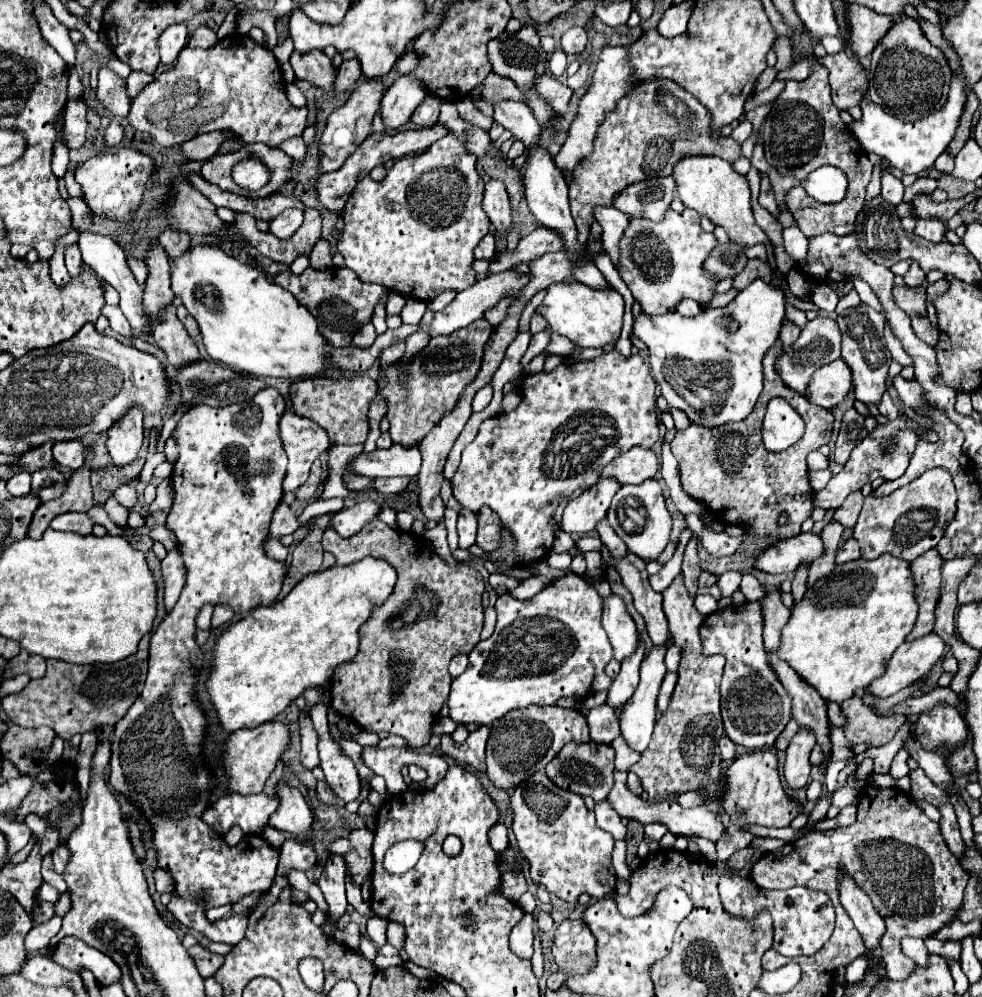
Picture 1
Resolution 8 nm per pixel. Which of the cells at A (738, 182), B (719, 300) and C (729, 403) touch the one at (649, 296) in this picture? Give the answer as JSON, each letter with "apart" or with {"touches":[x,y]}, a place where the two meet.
{"A":{"touches":[694,210]},"B":{"touches":[709,300]},"C":{"touches":[657,314]}}

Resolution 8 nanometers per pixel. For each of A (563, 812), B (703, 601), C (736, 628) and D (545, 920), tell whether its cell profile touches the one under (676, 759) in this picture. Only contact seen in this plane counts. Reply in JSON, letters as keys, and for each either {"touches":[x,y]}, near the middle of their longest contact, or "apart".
{"A":"apart","B":{"touches":[696,609]},"C":{"touches":[722,673]},"D":"apart"}

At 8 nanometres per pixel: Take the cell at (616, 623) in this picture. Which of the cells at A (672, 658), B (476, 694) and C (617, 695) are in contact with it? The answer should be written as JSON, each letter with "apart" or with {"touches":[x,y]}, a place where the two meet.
{"A":"apart","B":{"touches":[605,630]},"C":{"touches":[635,650]}}

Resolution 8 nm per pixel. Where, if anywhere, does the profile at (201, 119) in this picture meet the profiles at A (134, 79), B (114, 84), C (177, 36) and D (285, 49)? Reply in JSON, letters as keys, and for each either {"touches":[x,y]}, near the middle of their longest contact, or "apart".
{"A":{"touches":[145,86]},"B":{"touches":[129,108]},"C":{"touches":[179,54]},"D":{"touches":[275,58]}}

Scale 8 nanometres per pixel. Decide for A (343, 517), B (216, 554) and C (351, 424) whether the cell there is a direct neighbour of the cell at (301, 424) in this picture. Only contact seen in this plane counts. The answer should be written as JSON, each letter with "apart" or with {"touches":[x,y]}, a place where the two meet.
{"A":"apart","B":{"touches":[283,450]},"C":{"touches":[314,422]}}

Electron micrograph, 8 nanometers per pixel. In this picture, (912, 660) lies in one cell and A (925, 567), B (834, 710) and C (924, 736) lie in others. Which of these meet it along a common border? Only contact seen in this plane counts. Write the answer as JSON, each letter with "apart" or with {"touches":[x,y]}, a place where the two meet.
{"A":{"touches":[917,638]},"B":"apart","C":"apart"}

